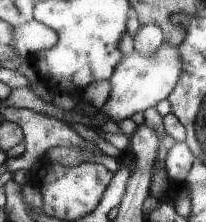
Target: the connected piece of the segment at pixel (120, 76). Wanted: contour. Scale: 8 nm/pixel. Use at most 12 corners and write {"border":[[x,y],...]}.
{"border":[[179,46],[135,50],[111,80],[114,122],[157,108],[184,70]]}

